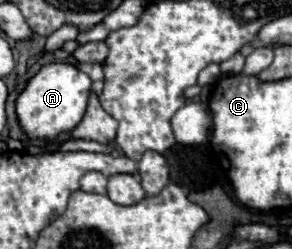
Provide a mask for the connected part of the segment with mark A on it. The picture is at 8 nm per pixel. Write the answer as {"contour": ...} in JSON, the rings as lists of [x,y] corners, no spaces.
{"contour":[[[70,63],[44,65],[16,97],[16,117],[22,133],[30,141],[54,141],[58,135],[72,131],[84,117],[90,87],[90,77]]]}

